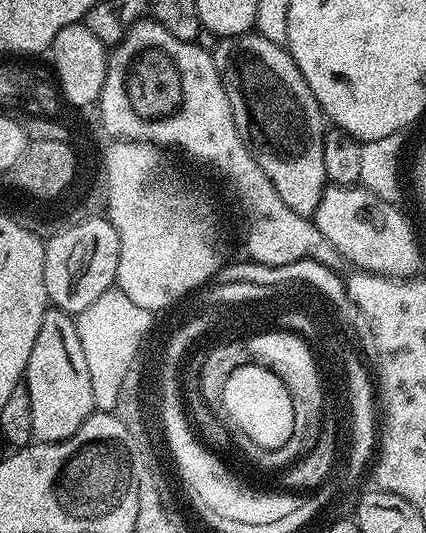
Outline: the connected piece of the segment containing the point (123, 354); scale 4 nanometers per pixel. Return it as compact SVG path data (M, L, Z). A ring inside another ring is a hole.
M112 289L101 293L89 309L85 309L75 319L77 337L81 337L81 350L85 352L85 362L89 364L89 382L93 385L95 411L115 411L120 392L119 380L127 372L128 360L132 351L139 345L139 338L147 327L147 315L141 305L129 301L125 293Z

